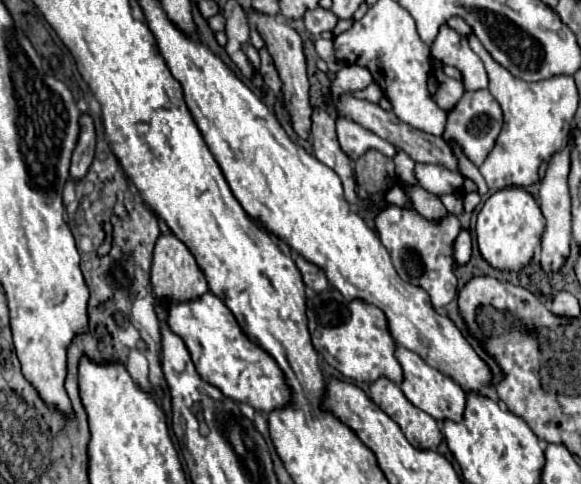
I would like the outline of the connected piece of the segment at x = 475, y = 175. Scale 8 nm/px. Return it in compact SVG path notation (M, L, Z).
M450 142L450 146L452 146L452 150L458 154L458 162L460 162L460 172L466 176L466 178L470 178L470 180L474 180L476 182L476 186L478 186L478 192L480 192L480 196L484 196L486 192L488 192L488 186L486 186L486 182L484 182L484 178L482 178L482 174L478 172L478 168L462 154L462 150L460 150L460 146L458 144L454 144L454 142Z

